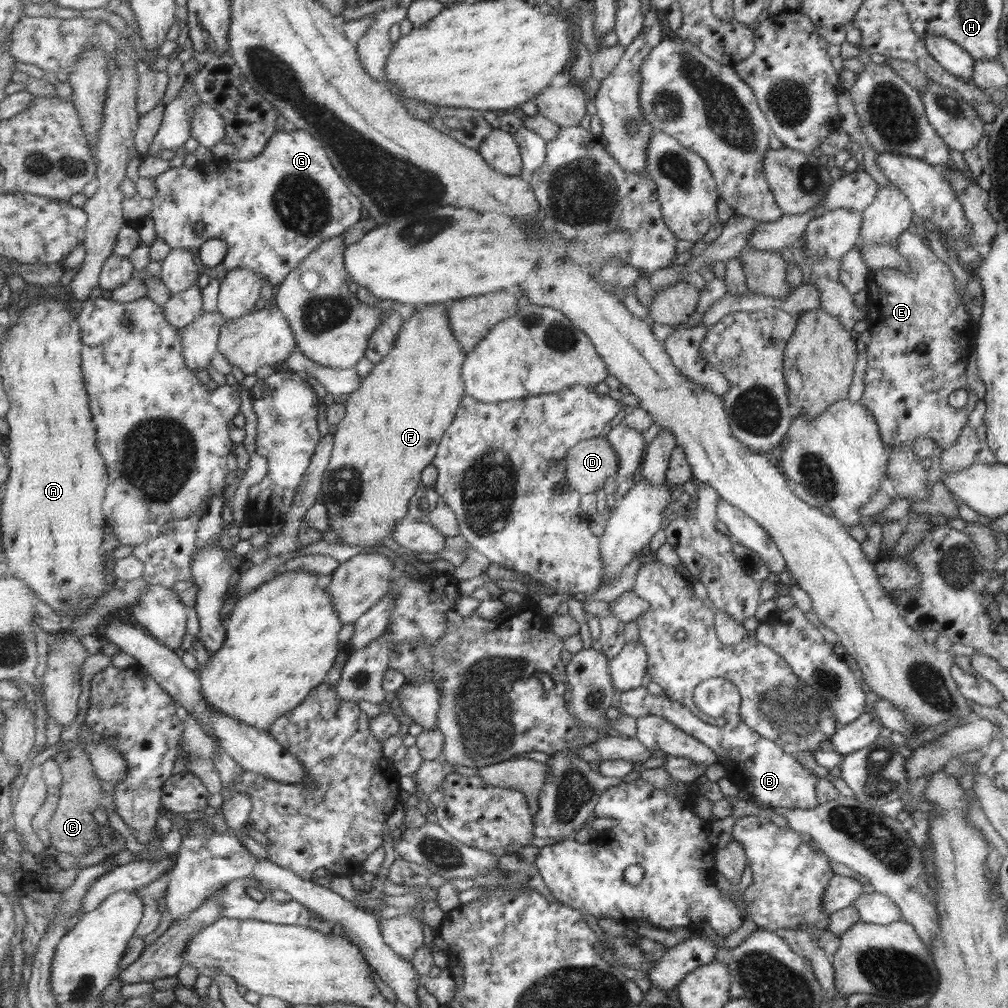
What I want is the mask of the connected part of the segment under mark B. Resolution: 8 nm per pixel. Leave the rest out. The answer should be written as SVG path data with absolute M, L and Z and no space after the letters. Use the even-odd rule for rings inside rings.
M647 687L619 692L616 706L622 714L633 718L662 716L683 732L694 735L710 746L718 755L718 764L725 770L725 776L735 784L738 791L746 792L750 800L760 804L761 808L809 810L818 806L815 793L816 775L802 768L793 755L782 752L771 739L763 738L740 720L734 725L725 723L720 727L707 724L684 704L671 700L664 693L653 695Z

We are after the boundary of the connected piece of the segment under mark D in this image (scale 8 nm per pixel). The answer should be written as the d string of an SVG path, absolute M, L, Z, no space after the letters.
M606 438L581 442L566 456L567 478L583 494L597 492L619 470L620 458Z

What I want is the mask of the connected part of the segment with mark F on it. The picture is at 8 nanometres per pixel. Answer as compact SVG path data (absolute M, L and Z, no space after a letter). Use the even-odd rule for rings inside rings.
M424 306L423 310L416 310L403 324L401 332L398 333L397 342L385 356L383 362L376 364L372 371L361 381L360 387L349 395L345 401L345 416L335 425L335 446L332 450L332 459L328 464L323 477L322 498L329 509L330 528L329 530L338 534L340 543L361 545L363 548L375 548L377 542L390 538L394 526L402 521L402 518L409 516L410 500L414 497L417 489L422 484L422 472L432 464L442 439L450 429L451 423L455 420L458 410L462 408L462 400L466 395L466 386L463 380L463 366L466 362L466 352L463 352L461 343L457 342L453 330L451 330L447 310L442 306L429 308Z

